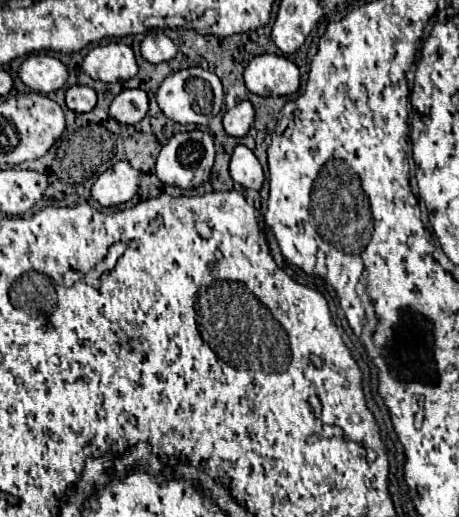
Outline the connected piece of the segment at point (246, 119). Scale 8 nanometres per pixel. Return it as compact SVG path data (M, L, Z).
M240 102L224 114L224 130L234 138L242 138L254 122L254 108L250 102Z

